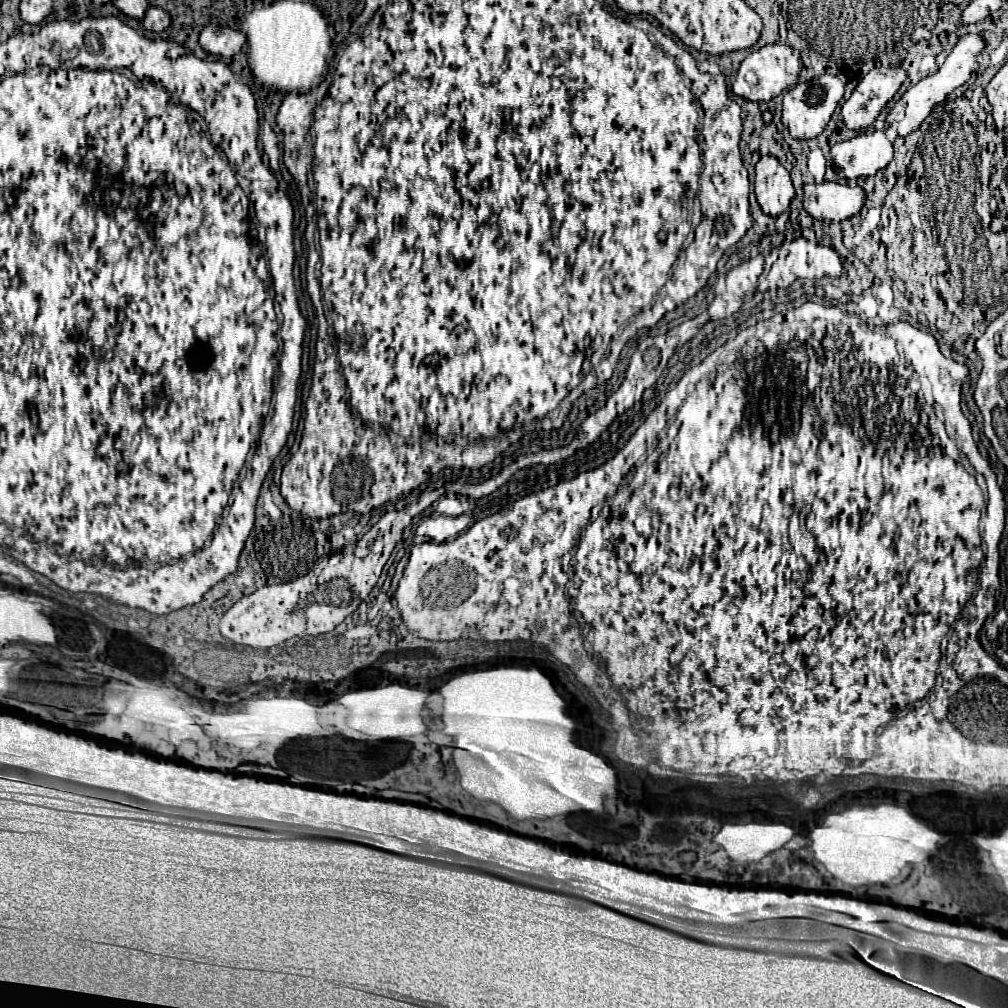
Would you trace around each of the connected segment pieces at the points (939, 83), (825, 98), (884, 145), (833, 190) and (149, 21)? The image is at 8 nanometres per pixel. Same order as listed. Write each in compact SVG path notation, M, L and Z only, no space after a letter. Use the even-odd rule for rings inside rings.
M964 35L960 37L960 41L954 45L954 49L950 51L950 55L944 59L944 63L940 65L940 69L928 77L924 77L922 81L918 81L914 87L910 87L900 101L892 107L888 121L892 127L896 127L898 135L910 135L912 131L916 131L922 121L930 115L930 111L934 109L934 105L942 103L956 87L964 85L972 73L978 71L978 55L986 49L986 41L982 35Z
M820 75L812 81L798 83L792 89L784 93L782 101L782 123L790 129L790 135L794 139L812 139L818 137L824 127L828 125L834 109L838 107L838 101L844 97L846 81L840 75Z
M884 131L860 133L848 141L832 147L832 159L838 173L848 181L858 177L870 177L878 169L884 169L894 157L894 143Z
M814 183L804 185L804 209L820 221L844 221L860 213L866 191L860 185Z
M150 7L142 19L144 27L150 29L150 31L164 31L172 19L170 19L170 13L166 9L160 9L160 7Z

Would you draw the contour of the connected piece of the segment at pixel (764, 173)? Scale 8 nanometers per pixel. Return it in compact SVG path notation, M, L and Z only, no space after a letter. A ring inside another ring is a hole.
M764 155L756 163L756 199L764 213L776 217L790 207L794 185L788 169L772 155Z

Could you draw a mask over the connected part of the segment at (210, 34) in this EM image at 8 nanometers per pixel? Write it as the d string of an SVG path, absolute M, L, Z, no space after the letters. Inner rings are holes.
M206 25L200 33L200 45L206 53L218 55L218 57L232 57L240 53L242 47L246 45L246 35L230 27Z

